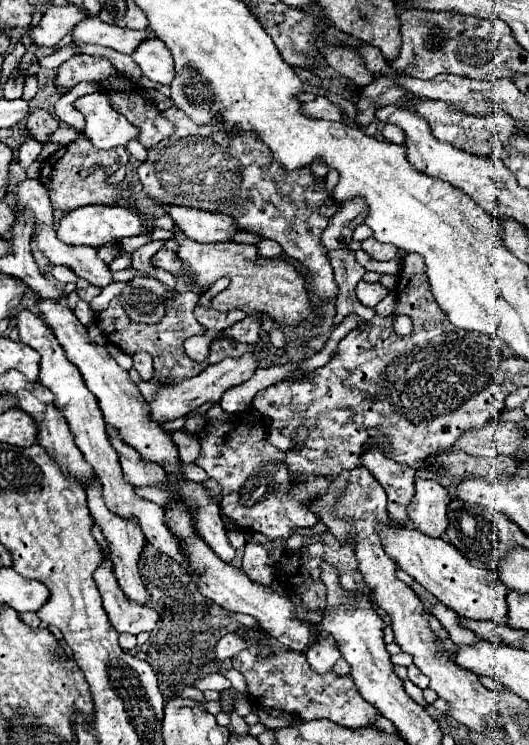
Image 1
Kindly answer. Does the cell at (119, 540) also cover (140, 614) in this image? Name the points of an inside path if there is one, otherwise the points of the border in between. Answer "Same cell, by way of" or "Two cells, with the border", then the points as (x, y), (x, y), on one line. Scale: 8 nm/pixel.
Two cells, with the border (104, 558), (107, 558), (109, 563), (111, 563), (112, 572), (124, 594), (130, 600), (146, 604)

